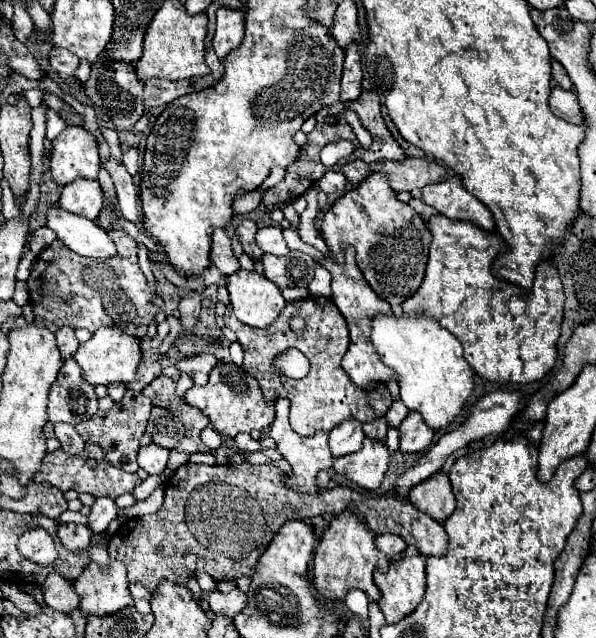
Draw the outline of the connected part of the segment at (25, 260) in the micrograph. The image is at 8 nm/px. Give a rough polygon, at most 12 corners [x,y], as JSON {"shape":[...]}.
{"shape":[[27,250],[17,268],[17,280],[27,280],[35,254]]}

